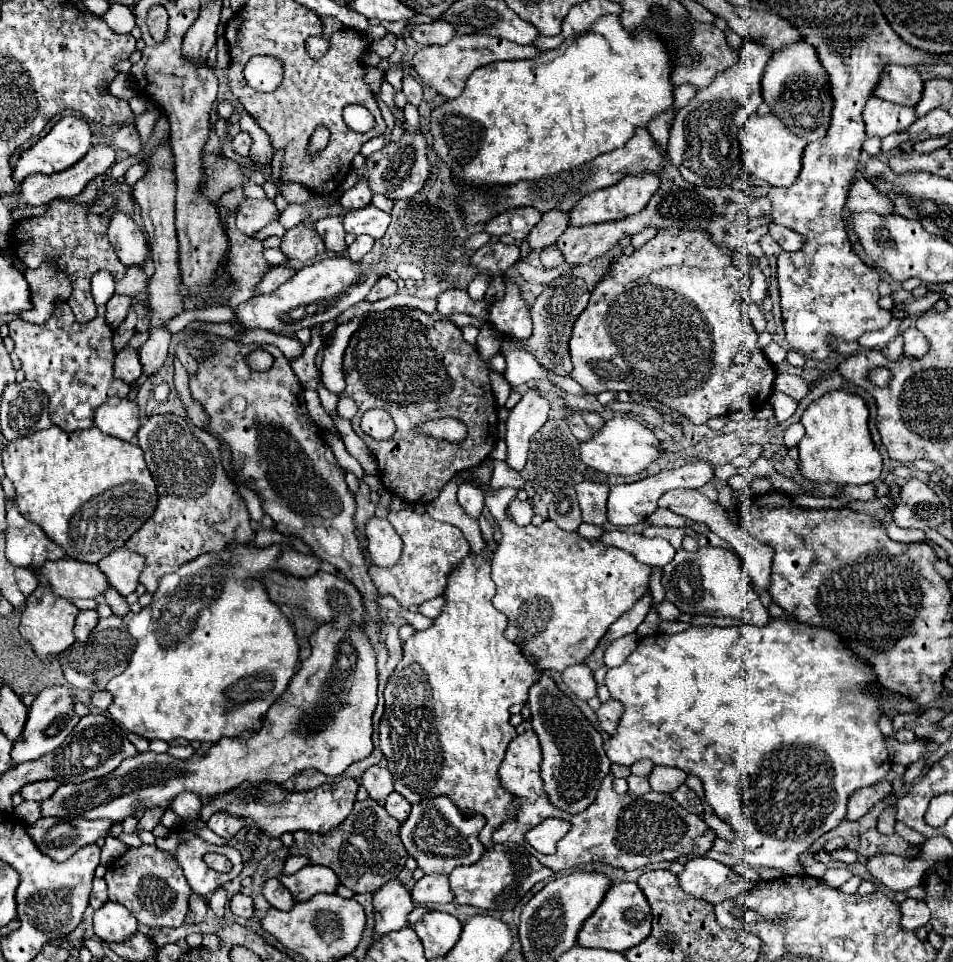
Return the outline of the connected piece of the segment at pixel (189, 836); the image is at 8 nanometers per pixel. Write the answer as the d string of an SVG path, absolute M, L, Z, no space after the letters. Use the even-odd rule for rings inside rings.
M174 827L174 829L168 831L168 835L156 837L156 847L162 849L162 851L172 853L172 855L178 859L178 863L182 863L184 875L186 875L186 879L188 879L192 891L198 893L198 895L202 895L202 897L208 897L210 893L214 893L216 889L220 889L224 883L228 883L228 881L232 881L234 877L238 877L240 871L242 871L242 867L244 867L242 857L240 857L240 851L238 851L234 845L212 845L212 843L204 841L202 837L198 837L196 833L192 833L192 831L184 829L184 827ZM210 851L216 851L216 853L226 855L226 857L232 861L232 869L230 869L228 873L218 873L218 871L210 869L210 867L202 861L204 853L210 853Z

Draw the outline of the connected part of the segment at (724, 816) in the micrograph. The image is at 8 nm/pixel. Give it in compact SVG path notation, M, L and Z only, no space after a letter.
M774 619L764 627L744 623L738 627L690 627L676 635L656 633L650 637L642 637L634 653L626 659L626 663L616 669L608 669L606 673L605 685L610 695L624 705L624 715L618 723L618 733L606 741L606 753L612 763L622 763L628 767L646 757L652 759L656 765L678 767L686 773L698 775L704 785L704 797L708 805L734 831L734 857L754 869L786 869L798 863L800 855L806 853L806 849L818 837L840 825L846 815L846 801L850 793L854 793L854 789L874 785L882 781L890 771L890 757L884 745L884 735L876 725L878 717L888 707L888 701L874 693L876 683L876 675L870 671L870 667L862 659L852 655L836 633L830 633L828 629L814 629L812 625L796 621Z

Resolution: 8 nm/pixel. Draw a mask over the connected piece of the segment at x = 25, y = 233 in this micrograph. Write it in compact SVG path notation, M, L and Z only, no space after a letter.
M52 201L46 215L16 221L12 233L8 235L10 245L14 245L14 251L24 259L26 267L34 269L48 259L56 259L58 265L70 273L74 287L70 295L70 309L74 311L74 317L80 323L88 323L97 315L97 308L90 292L92 275L106 269L114 275L116 281L120 281L126 273L126 267L122 265L122 261L118 261L116 251L108 241L106 227L106 215L92 215L86 211L84 205L78 205L74 201Z

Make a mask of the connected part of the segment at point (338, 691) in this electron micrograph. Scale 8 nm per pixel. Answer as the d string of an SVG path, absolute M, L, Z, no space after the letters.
M320 625L318 631L310 635L310 657L302 663L300 673L292 679L290 687L282 697L268 709L264 717L264 725L258 731L244 731L238 737L222 737L214 743L206 755L192 755L182 761L168 753L156 755L152 751L138 753L120 763L114 773L108 773L98 779L90 779L78 785L60 785L56 793L40 803L42 817L86 817L86 819L110 819L114 823L124 821L134 815L136 809L152 809L152 807L168 807L180 793L190 791L200 797L216 797L224 795L242 783L250 781L252 785L260 785L264 781L272 781L282 785L292 775L298 775L300 769L318 769L324 775L336 777L344 773L352 763L366 759L374 751L372 743L372 715L378 703L378 669L376 669L376 653L370 643L364 625L352 625L348 629L336 629L334 625Z

